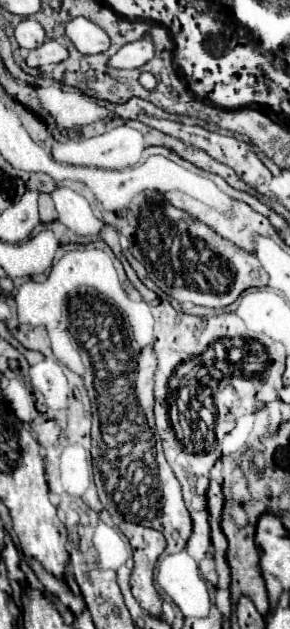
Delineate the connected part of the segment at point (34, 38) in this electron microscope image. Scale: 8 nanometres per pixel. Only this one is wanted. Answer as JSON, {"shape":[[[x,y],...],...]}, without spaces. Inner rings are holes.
{"shape":[[[22,19],[16,25],[16,41],[22,49],[36,49],[46,41],[44,27],[34,19]]]}

